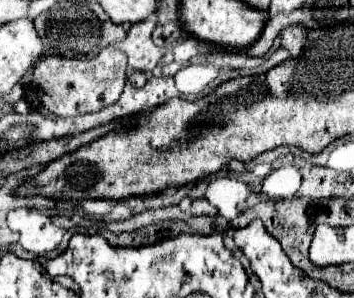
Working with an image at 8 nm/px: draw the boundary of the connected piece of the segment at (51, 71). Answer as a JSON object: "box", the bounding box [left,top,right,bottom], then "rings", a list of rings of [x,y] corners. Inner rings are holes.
{"box":[31,45,127,117],"rings":[[[113,45],[103,47],[93,59],[67,59],[61,55],[47,55],[35,67],[31,87],[37,93],[41,105],[53,115],[77,117],[113,105],[123,93],[123,85],[127,81],[125,69],[127,69],[125,53],[121,53]],[[75,63],[79,63],[77,69]]]}

